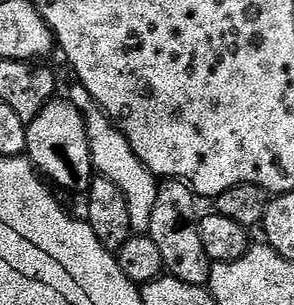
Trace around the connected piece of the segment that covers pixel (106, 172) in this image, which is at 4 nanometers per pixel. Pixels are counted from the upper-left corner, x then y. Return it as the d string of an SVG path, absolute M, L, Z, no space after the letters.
M81 83L72 84L69 99L85 118L85 130L89 134L92 169L109 182L113 182L113 186L117 186L117 190L121 190L121 194L125 194L125 202L129 202L129 218L132 229L150 229L151 211L153 206L157 206L160 181L144 166L141 158L137 158L137 154L133 154L133 146L129 146L125 134L121 134L117 125L104 114L101 106L93 98L93 94L89 94L89 90L85 90L85 86Z

